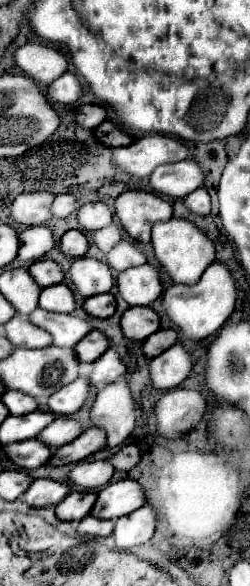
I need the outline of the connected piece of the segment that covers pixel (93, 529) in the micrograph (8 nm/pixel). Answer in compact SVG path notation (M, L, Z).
M85 516L79 526L77 532L79 534L89 534L89 536L111 536L115 522L113 520L101 520L101 518L93 518L93 516Z

